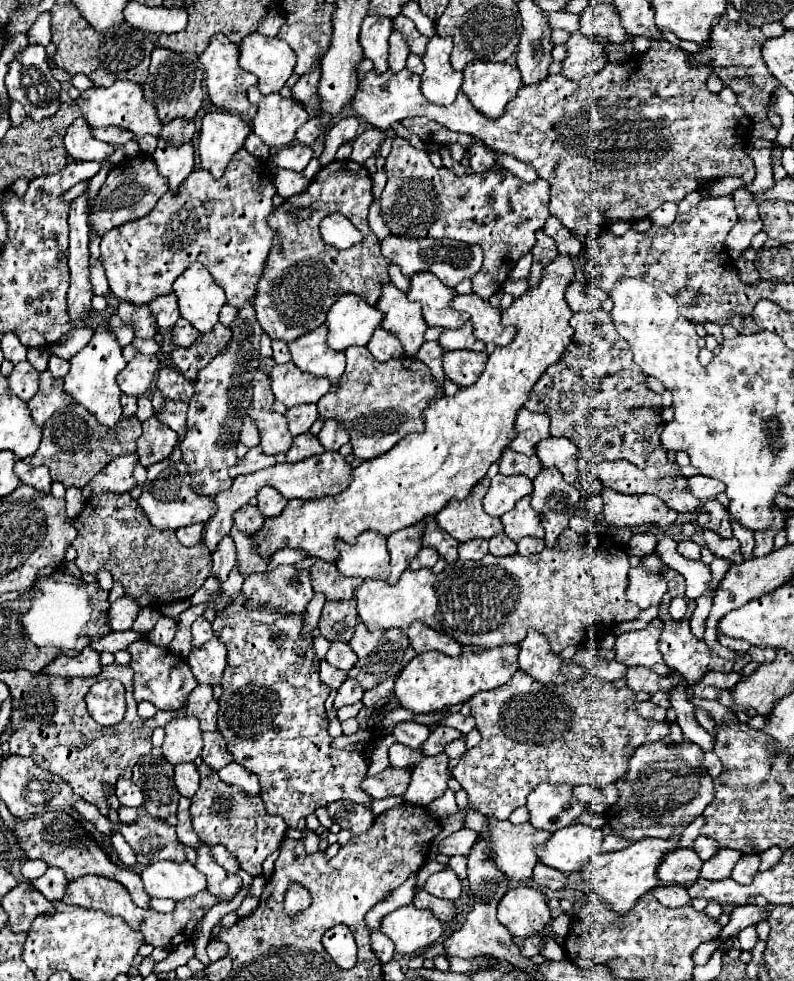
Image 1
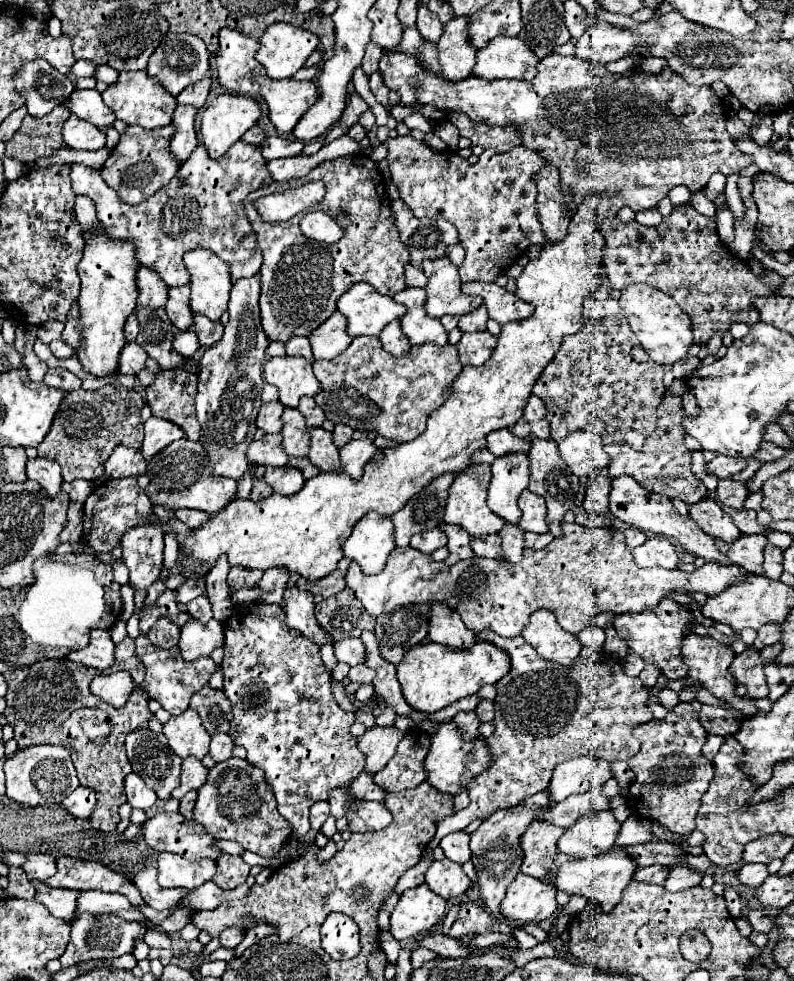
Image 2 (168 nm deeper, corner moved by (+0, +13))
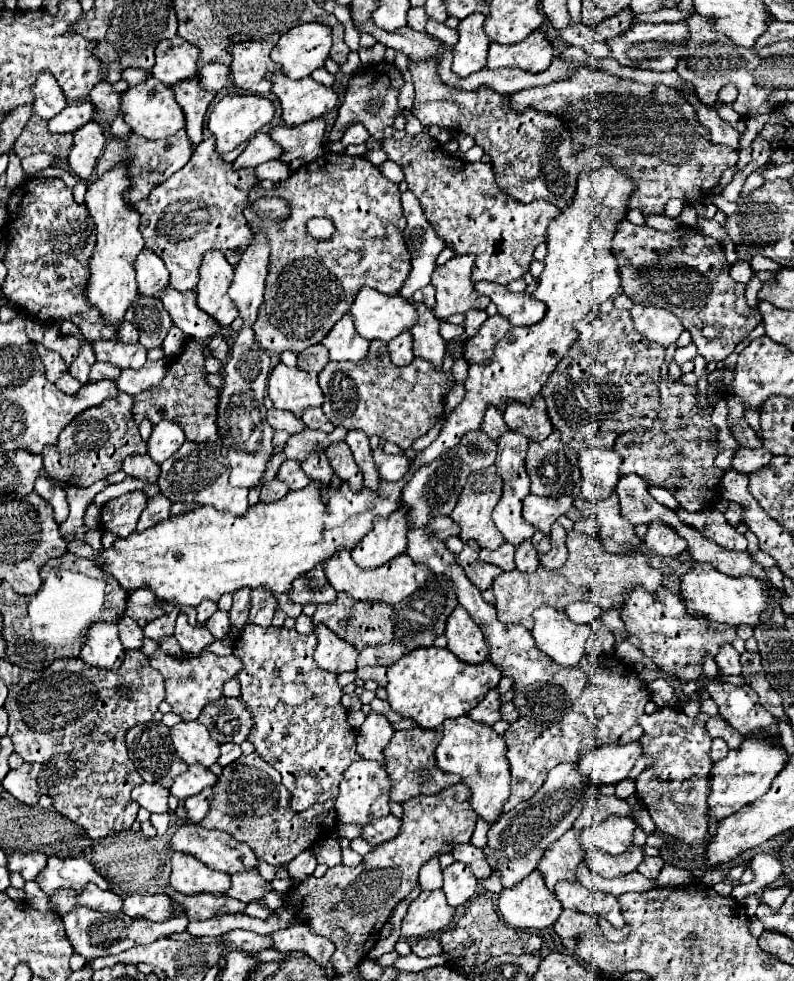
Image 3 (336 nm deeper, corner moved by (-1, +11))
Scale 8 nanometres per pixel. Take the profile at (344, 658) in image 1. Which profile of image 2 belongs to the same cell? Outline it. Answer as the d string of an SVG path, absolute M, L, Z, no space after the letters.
M347 638L343 642L335 642L335 656L339 662L359 666L365 662L365 644L361 642L361 638Z

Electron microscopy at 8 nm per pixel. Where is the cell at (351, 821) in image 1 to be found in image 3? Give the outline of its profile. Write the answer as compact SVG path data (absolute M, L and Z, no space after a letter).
M388 814L388 816L380 818L380 820L374 820L374 822L366 824L366 826L362 826L362 838L364 838L368 844L378 846L378 844L394 838L394 836L398 834L400 824L402 824L400 818Z

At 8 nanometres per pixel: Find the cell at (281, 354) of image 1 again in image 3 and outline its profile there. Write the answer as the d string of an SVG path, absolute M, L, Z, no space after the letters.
M312 344L304 352L298 354L298 368L300 370L314 370L320 372L328 362L326 348L322 344Z

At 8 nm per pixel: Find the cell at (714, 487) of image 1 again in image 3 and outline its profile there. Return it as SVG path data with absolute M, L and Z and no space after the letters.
M738 448L734 458L732 458L732 470L742 472L742 474L752 474L760 468L764 468L770 462L772 454L766 448L756 448L756 450L746 450Z

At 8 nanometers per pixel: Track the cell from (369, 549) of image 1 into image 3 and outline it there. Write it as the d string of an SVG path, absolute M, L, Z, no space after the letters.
M402 508L388 518L374 518L374 528L352 550L352 558L364 570L378 568L406 552L406 534L408 528Z

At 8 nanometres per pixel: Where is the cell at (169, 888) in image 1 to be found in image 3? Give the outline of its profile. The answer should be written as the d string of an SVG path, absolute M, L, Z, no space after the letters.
M174 852L170 886L180 894L198 894L198 892L224 894L226 888L230 888L230 876L224 872L206 868L200 860Z

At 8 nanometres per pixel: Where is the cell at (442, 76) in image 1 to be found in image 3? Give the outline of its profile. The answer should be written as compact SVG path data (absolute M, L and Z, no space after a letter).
M470 14L458 24L458 42L454 44L454 62L452 72L456 72L460 78L470 76L472 72L478 72L486 66L486 52L488 52L488 40L482 30L484 14Z

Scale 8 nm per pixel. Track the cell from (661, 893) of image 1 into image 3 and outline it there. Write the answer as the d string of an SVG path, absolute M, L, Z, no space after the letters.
M646 856L646 860L638 866L638 872L642 876L654 880L654 878L658 878L658 872L662 870L662 866L664 866L664 860L662 858L650 858L650 856Z

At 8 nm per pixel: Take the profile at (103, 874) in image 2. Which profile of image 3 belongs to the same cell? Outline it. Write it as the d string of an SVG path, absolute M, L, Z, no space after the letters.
M50 856L48 858L48 866L44 868L44 872L40 872L36 882L46 894L54 892L56 888L80 890L88 882L96 884L100 890L108 890L110 888L108 880L102 878L92 868L92 864L86 862L84 858L56 858L56 856Z

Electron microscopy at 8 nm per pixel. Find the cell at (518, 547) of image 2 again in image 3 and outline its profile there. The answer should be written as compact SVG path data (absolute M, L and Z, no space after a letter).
M524 540L522 544L516 546L516 556L514 556L514 562L516 562L516 568L518 570L524 570L524 572L534 572L536 566L538 566L538 554L532 546L530 540Z

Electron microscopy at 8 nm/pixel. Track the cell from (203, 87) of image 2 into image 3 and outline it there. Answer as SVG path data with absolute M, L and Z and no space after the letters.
M206 64L198 72L198 84L200 84L200 88L206 90L206 92L218 92L220 88L226 86L228 70L230 68L222 66L222 64Z

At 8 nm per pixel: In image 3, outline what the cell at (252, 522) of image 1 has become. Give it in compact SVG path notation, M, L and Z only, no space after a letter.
M274 478L272 482L262 484L260 500L262 500L262 502L276 502L276 500L280 500L282 496L286 496L286 492L288 492L286 484L282 484L278 478Z

